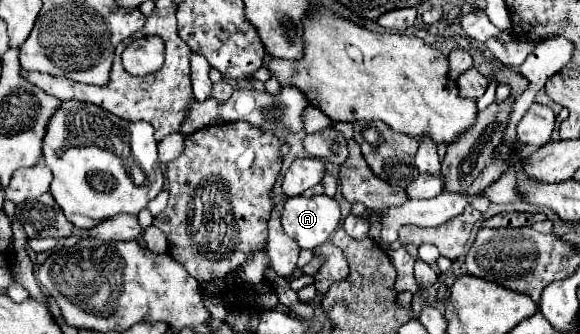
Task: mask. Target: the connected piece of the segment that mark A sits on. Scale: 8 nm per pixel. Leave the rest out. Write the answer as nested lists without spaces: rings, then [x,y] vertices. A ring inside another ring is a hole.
[[[325,194],[313,198],[289,198],[281,214],[283,232],[305,250],[313,250],[327,242],[339,226],[339,220],[339,204]]]

